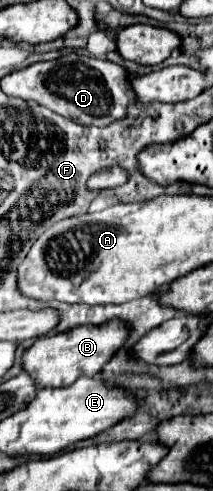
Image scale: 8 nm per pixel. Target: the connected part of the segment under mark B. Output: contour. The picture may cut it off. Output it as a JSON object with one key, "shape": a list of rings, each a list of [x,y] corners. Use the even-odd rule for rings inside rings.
{"shape":[[[111,319],[111,323],[105,323],[103,327],[75,327],[69,333],[39,337],[23,355],[23,371],[35,379],[37,387],[67,387],[77,377],[95,377],[123,347],[123,327],[125,323],[119,323],[119,319]]]}

